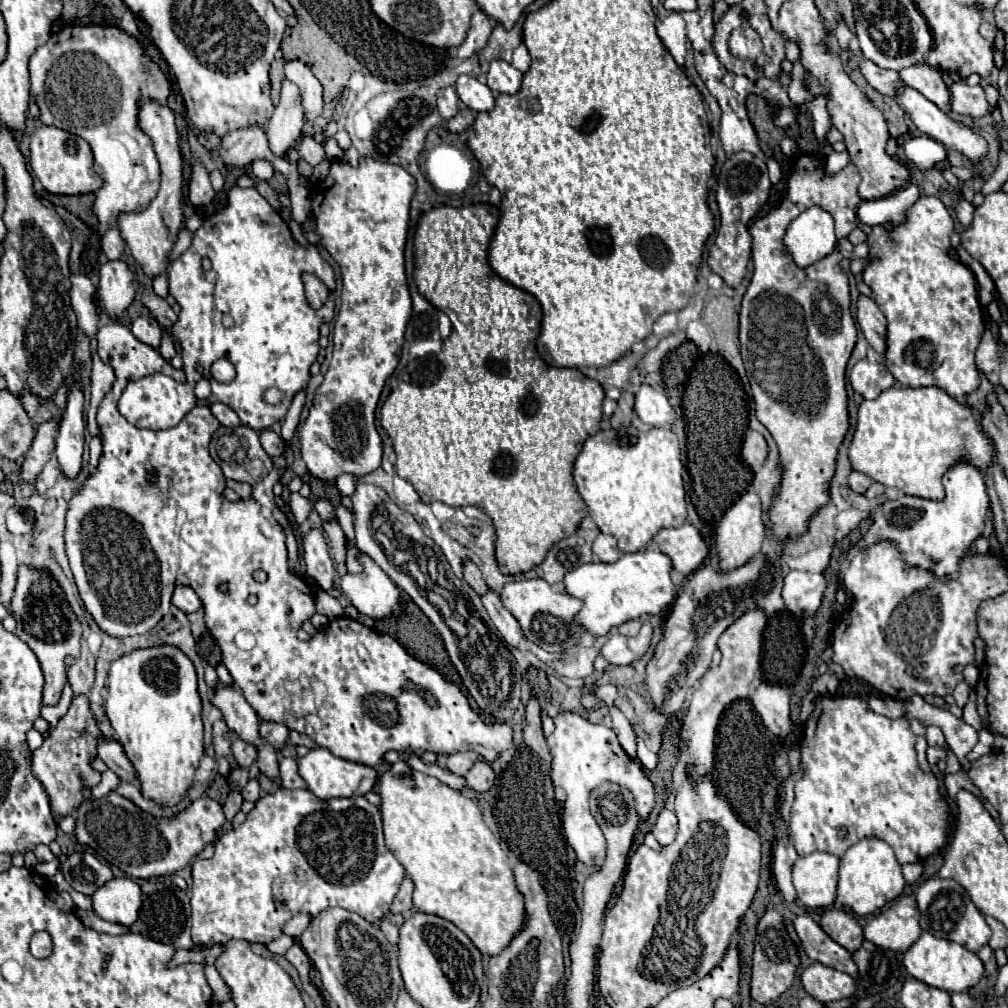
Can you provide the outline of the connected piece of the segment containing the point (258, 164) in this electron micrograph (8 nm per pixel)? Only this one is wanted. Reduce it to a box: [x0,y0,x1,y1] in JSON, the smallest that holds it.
[253,159,273,181]

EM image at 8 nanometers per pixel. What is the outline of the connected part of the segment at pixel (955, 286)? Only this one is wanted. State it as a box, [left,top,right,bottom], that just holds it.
[863,195,983,399]

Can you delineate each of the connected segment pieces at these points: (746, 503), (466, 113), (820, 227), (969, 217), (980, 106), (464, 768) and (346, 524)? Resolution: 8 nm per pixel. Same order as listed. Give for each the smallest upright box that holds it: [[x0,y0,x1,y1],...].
[[713,489,765,571],[447,107,475,133],[785,207,835,267],[957,199,975,229],[951,83,989,117],[447,751,479,775],[335,505,355,543]]

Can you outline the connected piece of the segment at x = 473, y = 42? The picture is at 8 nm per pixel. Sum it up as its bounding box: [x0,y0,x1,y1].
[459,11,493,59]

